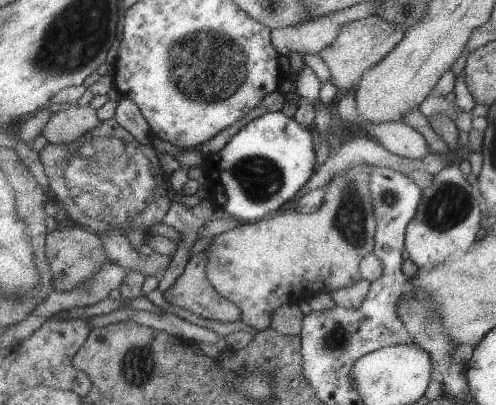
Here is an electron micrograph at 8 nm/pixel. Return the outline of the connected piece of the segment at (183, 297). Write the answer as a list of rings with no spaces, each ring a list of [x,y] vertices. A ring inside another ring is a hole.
[[[204,252],[192,255],[183,275],[164,293],[166,302],[209,320],[241,321],[239,308],[223,297],[207,277],[209,258]]]

